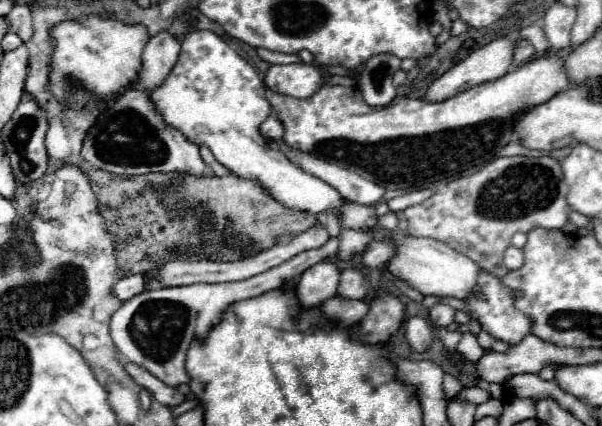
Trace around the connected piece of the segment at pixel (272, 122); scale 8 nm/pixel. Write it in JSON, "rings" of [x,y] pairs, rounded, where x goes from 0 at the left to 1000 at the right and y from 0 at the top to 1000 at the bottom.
{"rings":[[[449,268],[449,272],[432,291],[432,315],[439,319],[439,329],[442,329],[445,338],[462,333],[462,329],[468,329],[472,296],[468,296],[468,286],[465,286],[455,268]]]}

